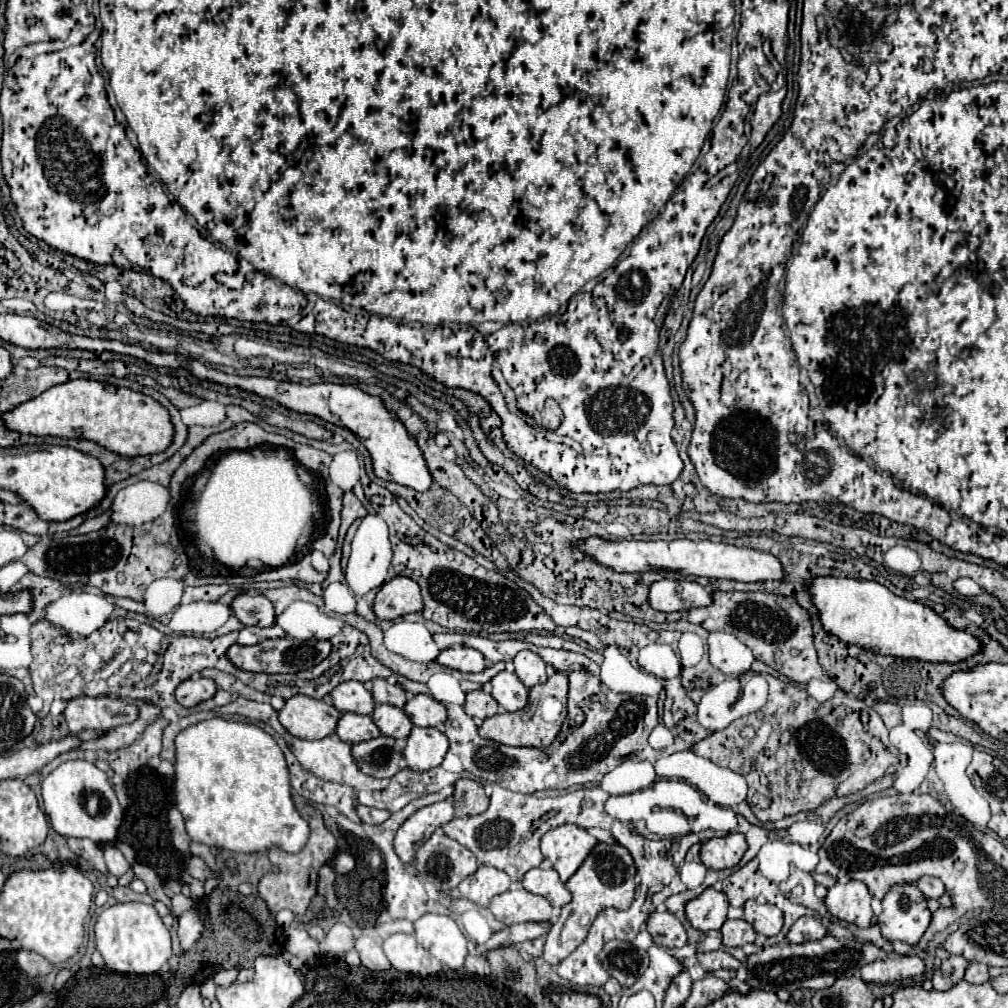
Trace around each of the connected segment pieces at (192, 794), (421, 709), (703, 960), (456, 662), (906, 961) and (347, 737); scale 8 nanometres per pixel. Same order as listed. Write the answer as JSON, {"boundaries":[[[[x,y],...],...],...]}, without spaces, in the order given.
{"boundaries":[[[[220,717],[200,721],[176,737],[176,807],[186,821],[186,831],[196,843],[226,849],[234,853],[270,851],[274,847],[286,853],[300,853],[308,841],[310,827],[296,811],[290,795],[290,773],[284,753],[276,741],[260,727],[234,723]]],[[[414,695],[406,705],[404,705],[406,715],[410,717],[412,725],[416,727],[434,727],[438,723],[446,721],[446,709],[432,699],[430,695]]],[[[712,951],[712,953],[700,953],[698,963],[702,965],[704,971],[714,971],[714,969],[738,969],[742,963],[728,955],[726,951]]],[[[450,647],[440,651],[436,661],[444,667],[464,671],[464,673],[476,673],[486,669],[486,661],[480,651],[470,649],[470,647]]],[[[904,955],[874,961],[860,969],[860,977],[866,983],[896,983],[910,977],[918,977],[924,973],[924,969],[926,969],[924,959],[916,955]]],[[[342,713],[336,725],[336,735],[346,741],[346,743],[360,743],[360,741],[368,741],[380,735],[378,727],[374,725],[374,721],[366,715],[358,715],[358,713]]]]}

